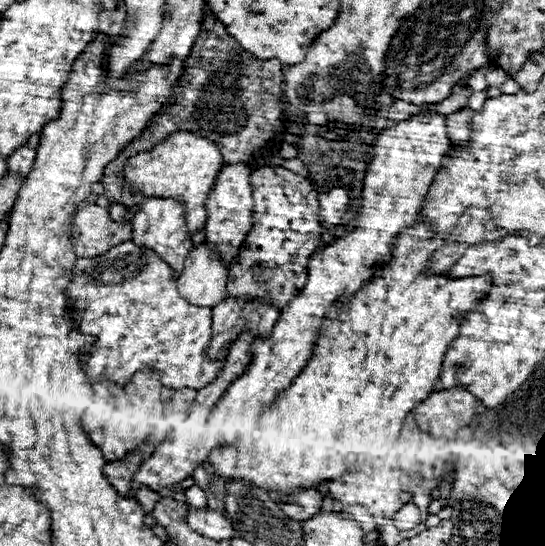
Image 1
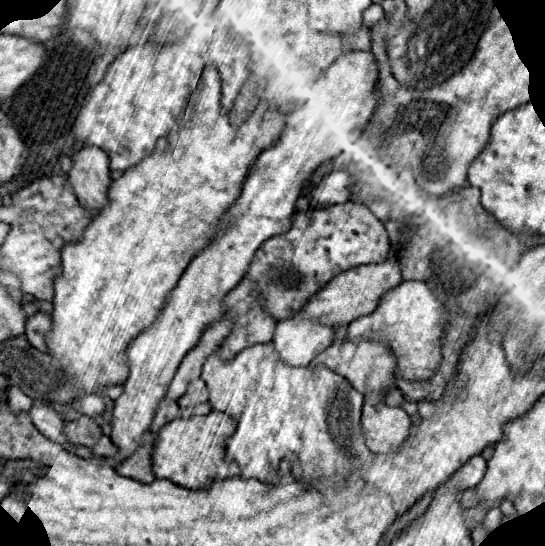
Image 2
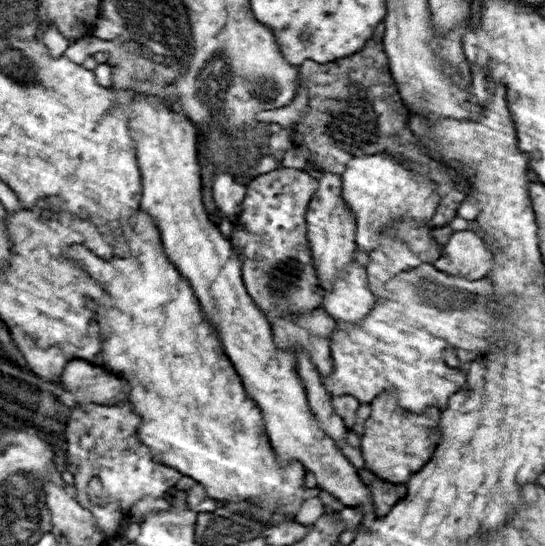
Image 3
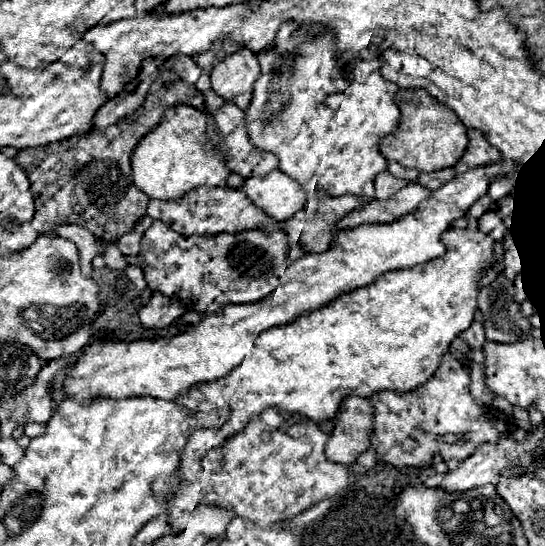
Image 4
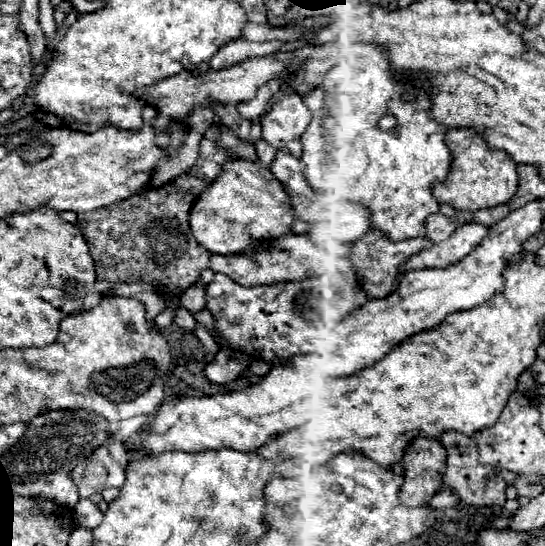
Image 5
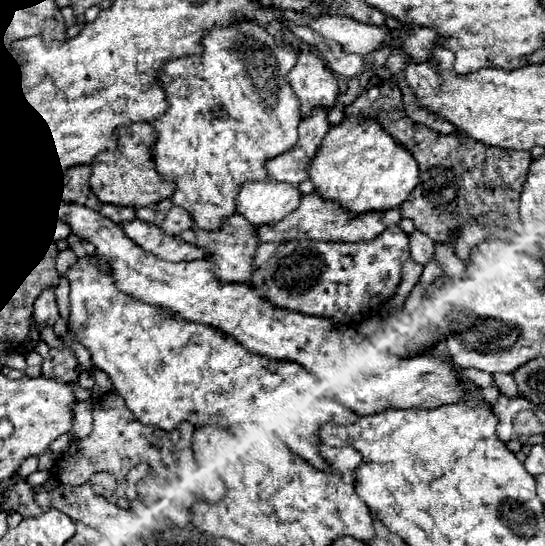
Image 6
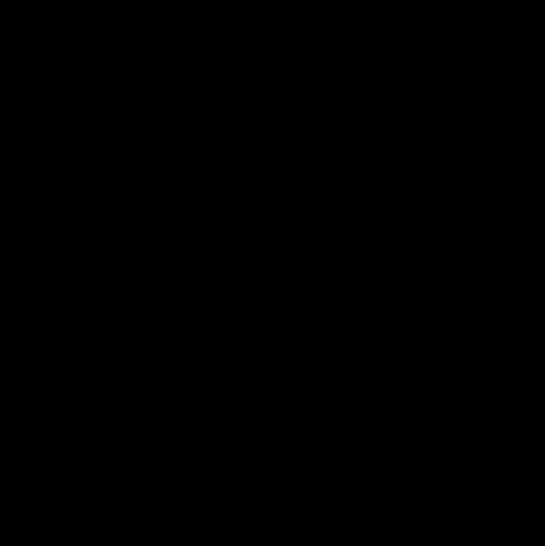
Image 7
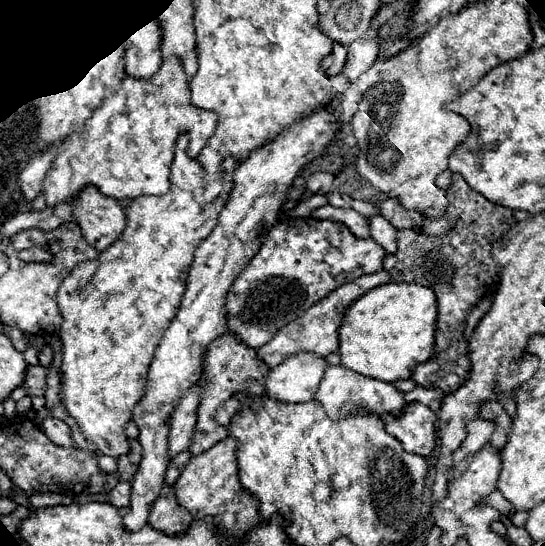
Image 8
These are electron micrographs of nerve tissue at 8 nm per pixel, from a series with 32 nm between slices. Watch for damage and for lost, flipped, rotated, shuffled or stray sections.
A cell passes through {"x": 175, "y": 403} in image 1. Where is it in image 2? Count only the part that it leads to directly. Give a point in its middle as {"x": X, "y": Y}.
{"x": 197, "y": 393}

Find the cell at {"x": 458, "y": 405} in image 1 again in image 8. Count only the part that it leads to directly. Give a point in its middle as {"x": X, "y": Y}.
{"x": 100, "y": 218}

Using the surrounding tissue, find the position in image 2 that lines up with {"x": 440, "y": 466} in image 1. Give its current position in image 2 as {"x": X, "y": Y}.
{"x": 28, "y": 189}

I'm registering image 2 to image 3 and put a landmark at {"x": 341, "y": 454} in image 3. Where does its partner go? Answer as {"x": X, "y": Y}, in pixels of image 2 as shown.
{"x": 153, "y": 408}

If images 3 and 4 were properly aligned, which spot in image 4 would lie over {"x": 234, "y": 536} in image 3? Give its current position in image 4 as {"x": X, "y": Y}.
{"x": 511, "y": 303}

